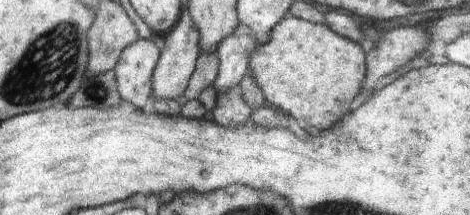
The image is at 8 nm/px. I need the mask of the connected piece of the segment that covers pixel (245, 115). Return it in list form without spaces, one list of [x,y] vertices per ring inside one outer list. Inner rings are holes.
[[[238,85],[225,91],[217,91],[217,104],[208,116],[217,125],[235,128],[251,122],[253,111],[243,101]]]

